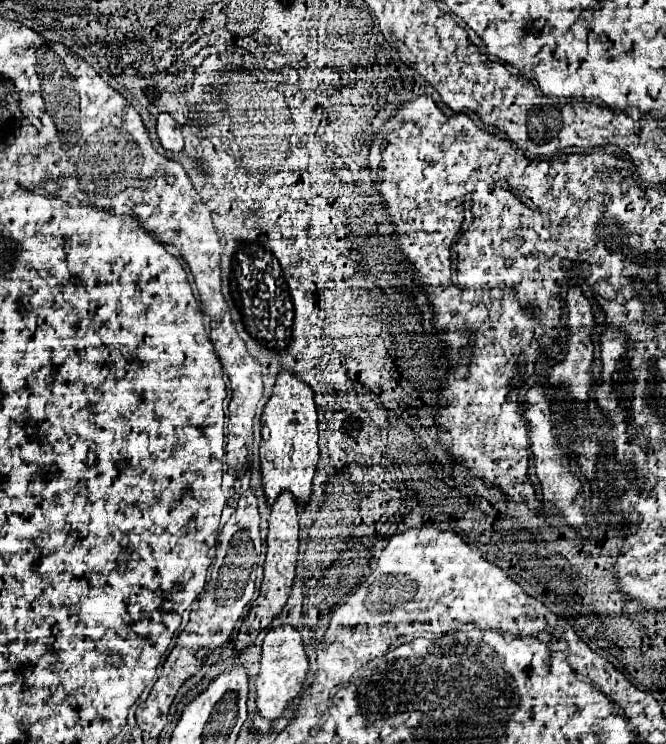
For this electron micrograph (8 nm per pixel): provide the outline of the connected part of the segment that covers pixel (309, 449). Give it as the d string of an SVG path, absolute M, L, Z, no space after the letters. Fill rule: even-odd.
M291 370L279 372L277 374L277 382L273 386L273 394L267 400L265 408L263 408L263 416L261 416L261 472L263 472L263 488L265 488L265 496L269 500L269 504L275 502L275 498L283 492L289 490L293 492L293 496L301 502L305 502L311 494L311 482L313 482L313 474L317 468L317 410L315 410L315 402L313 402L313 390L309 384L305 384L297 374L293 374Z

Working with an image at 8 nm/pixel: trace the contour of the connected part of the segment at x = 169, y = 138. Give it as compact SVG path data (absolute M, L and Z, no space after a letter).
M163 112L157 116L157 136L163 144L163 148L167 150L181 150L183 148L183 136L181 136L181 130L177 126L177 122L173 120L171 114Z

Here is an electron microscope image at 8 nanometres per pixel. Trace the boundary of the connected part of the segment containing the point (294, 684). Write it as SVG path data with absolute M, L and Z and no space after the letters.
M275 626L267 630L267 636L263 640L263 652L261 652L261 670L257 676L257 710L263 718L279 718L287 704L301 692L303 682L307 676L307 654L303 648L301 632L291 626Z

